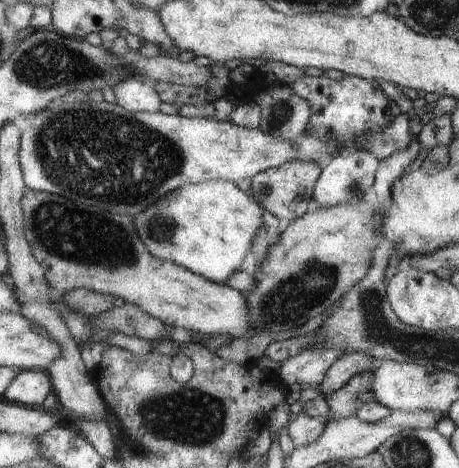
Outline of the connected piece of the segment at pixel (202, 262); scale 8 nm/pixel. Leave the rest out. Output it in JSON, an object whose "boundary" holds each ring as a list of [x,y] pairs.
{"boundary":[[[217,178],[183,184],[133,218],[141,241],[154,255],[225,284],[235,271],[243,269],[241,263],[263,223],[263,209],[236,183]]]}

